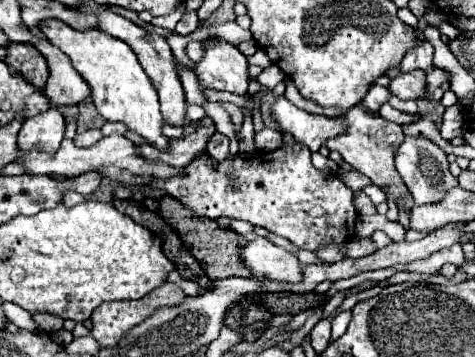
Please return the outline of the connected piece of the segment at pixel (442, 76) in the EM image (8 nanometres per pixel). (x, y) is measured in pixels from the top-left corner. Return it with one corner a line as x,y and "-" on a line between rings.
432,67
432,69
428,71
426,81
428,81
428,91
426,91
426,95
428,95
428,99
432,99
432,101
440,101
442,95
450,89
450,73
446,73
444,69

